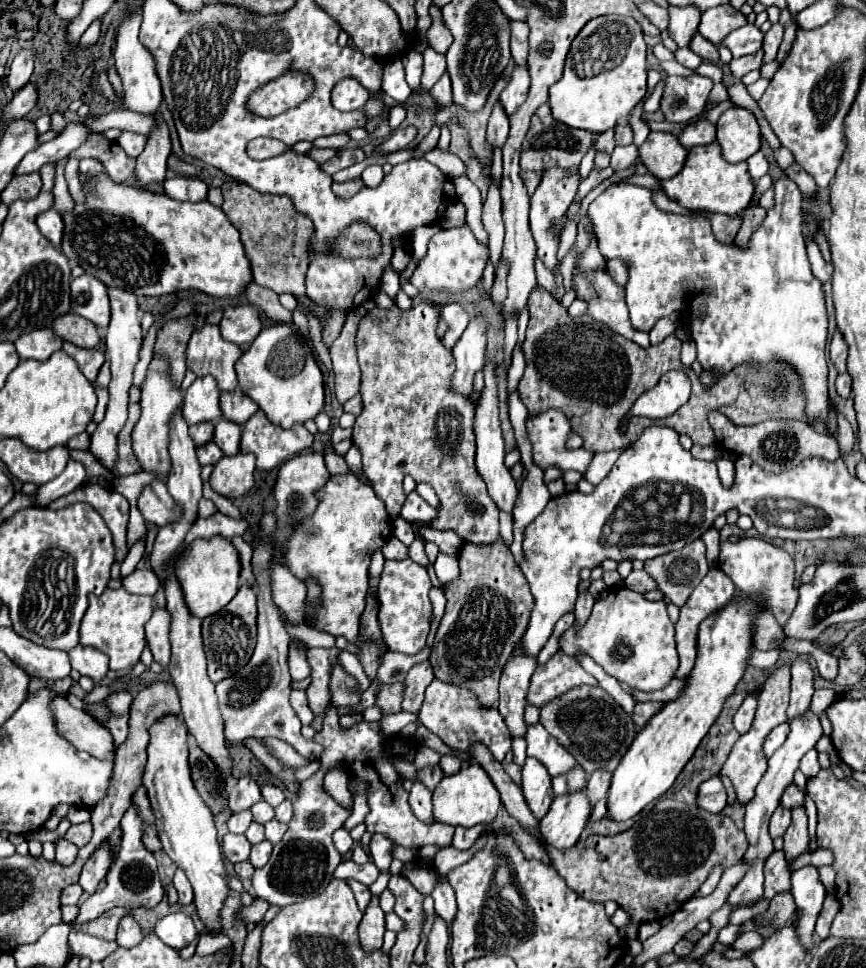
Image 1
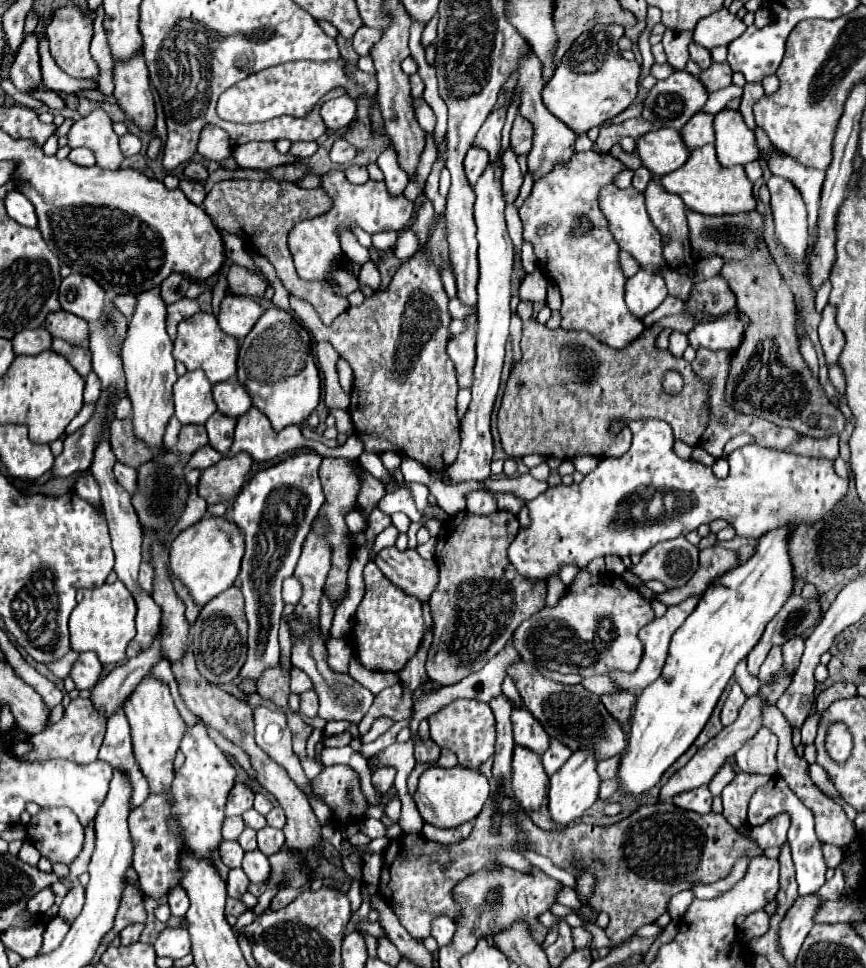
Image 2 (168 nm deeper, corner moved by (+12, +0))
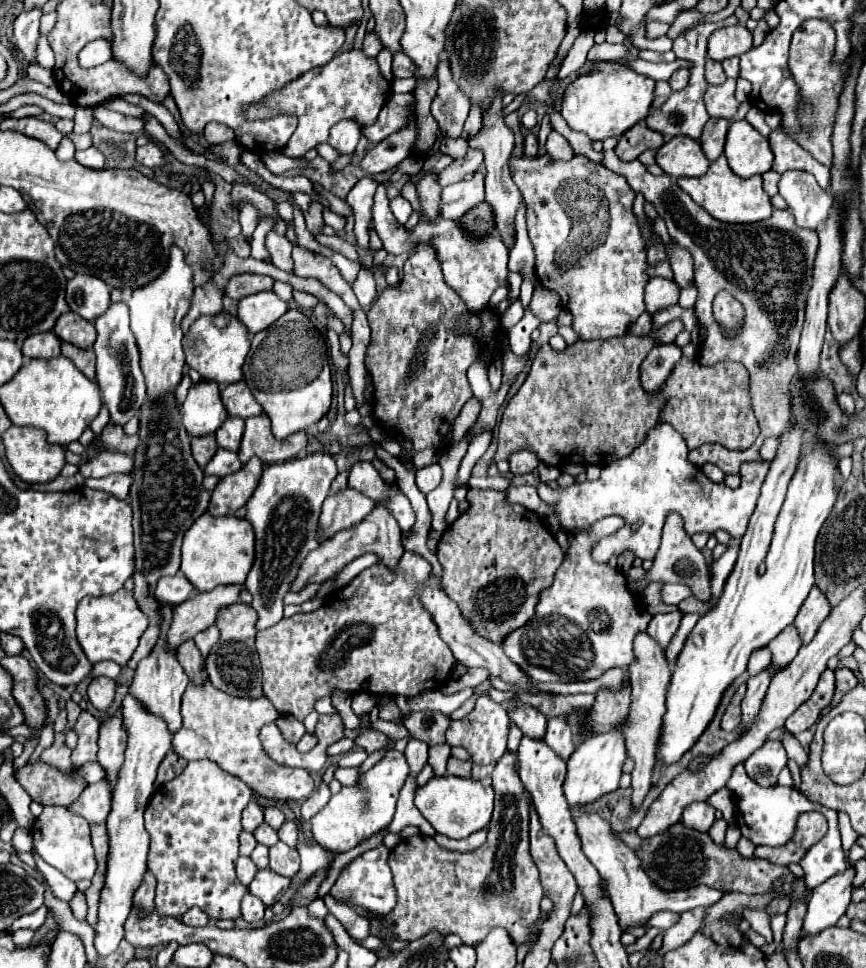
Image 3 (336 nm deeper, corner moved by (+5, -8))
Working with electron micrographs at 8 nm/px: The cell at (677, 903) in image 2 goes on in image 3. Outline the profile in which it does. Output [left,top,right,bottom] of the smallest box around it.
[646,911,680,929]

